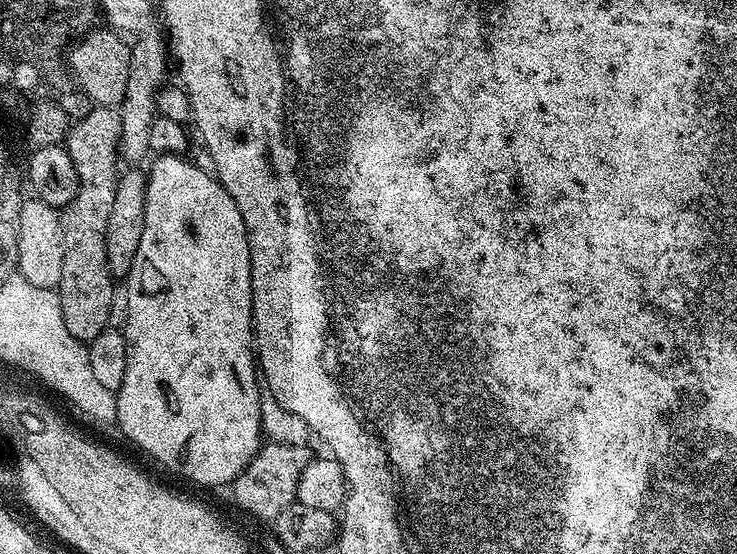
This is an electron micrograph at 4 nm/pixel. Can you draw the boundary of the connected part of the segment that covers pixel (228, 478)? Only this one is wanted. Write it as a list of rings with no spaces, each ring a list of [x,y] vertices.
[[[160,154],[155,157],[156,161],[152,164],[152,169],[147,169],[148,189],[146,190],[146,216],[144,225],[142,226],[142,242],[138,246],[138,254],[134,258],[134,266],[130,270],[130,274],[126,278],[128,284],[128,313],[124,316],[124,325],[122,331],[124,341],[126,342],[126,375],[122,377],[122,386],[116,394],[116,419],[118,431],[125,436],[132,444],[137,444],[142,451],[148,456],[153,456],[160,464],[165,464],[172,472],[177,472],[180,476],[185,476],[188,480],[193,480],[196,484],[224,484],[231,485],[232,481],[243,472],[251,460],[256,456],[256,452],[262,447],[262,414],[260,413],[260,386],[261,381],[258,379],[258,364],[254,359],[254,325],[252,322],[252,263],[250,262],[250,242],[248,241],[248,231],[242,222],[242,214],[238,210],[238,206],[234,202],[234,198],[230,198],[230,194],[221,186],[219,180],[207,167],[199,168],[196,164],[184,160],[180,154]]]

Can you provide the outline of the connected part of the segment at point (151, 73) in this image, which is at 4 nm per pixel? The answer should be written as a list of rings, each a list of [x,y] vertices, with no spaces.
[[[150,32],[131,45],[131,62],[128,66],[126,94],[118,106],[120,114],[120,156],[128,160],[140,160],[149,155],[150,126],[158,114],[158,87],[161,87],[170,68],[170,56],[165,37]]]

